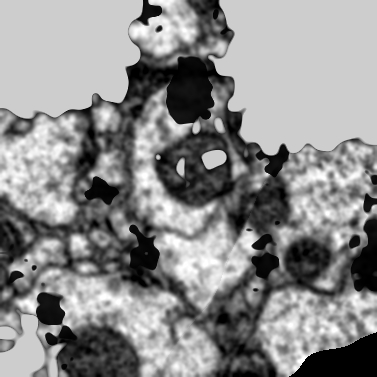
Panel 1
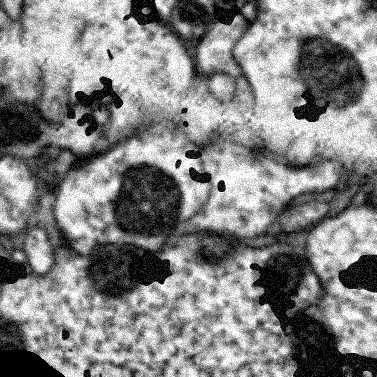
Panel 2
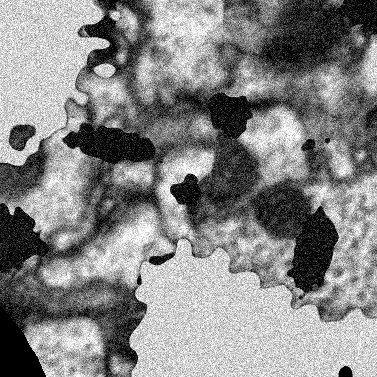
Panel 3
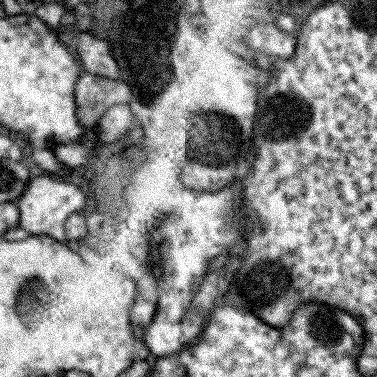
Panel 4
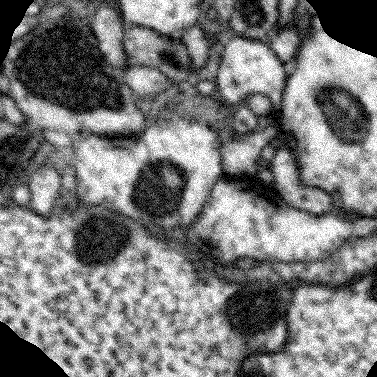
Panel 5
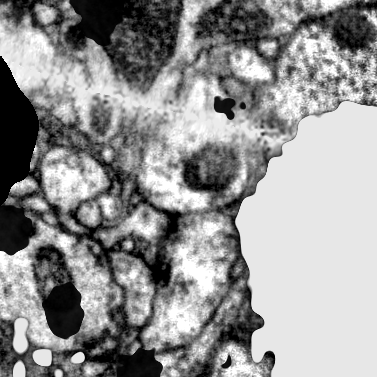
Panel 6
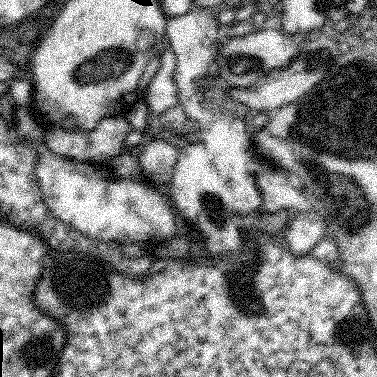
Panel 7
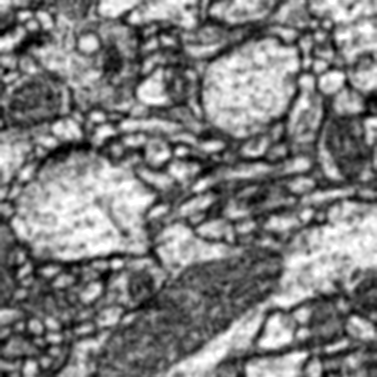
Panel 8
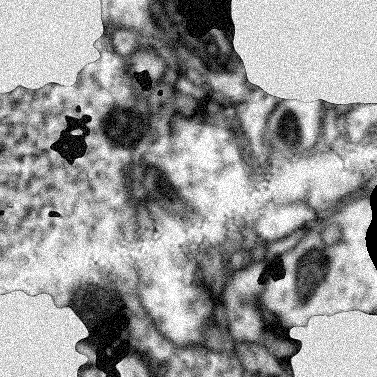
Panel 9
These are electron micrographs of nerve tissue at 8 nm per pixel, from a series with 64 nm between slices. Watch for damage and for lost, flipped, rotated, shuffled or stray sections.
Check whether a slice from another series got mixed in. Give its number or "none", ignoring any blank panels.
8

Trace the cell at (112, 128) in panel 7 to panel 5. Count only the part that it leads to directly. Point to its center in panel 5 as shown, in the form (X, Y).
(293, 193)

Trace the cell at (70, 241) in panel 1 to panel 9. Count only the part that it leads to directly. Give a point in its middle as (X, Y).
(278, 222)

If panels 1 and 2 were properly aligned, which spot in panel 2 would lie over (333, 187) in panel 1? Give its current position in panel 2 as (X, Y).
(218, 316)

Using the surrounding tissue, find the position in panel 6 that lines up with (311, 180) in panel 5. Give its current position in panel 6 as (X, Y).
(127, 292)

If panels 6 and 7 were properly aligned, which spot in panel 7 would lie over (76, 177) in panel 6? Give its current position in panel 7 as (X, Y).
(189, 46)

